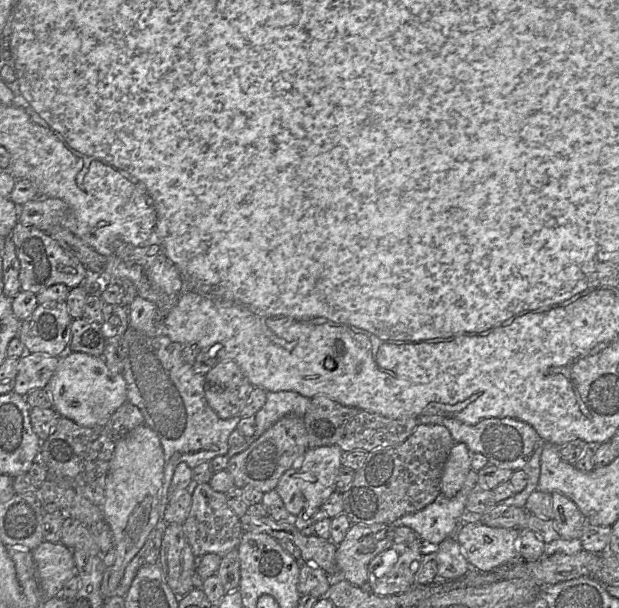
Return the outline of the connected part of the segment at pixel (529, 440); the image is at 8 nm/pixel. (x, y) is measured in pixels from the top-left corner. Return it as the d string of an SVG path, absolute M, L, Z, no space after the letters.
M422 415L417 419L418 424L445 426L456 443L465 443L471 453L483 454L488 459L489 464L512 471L523 470L528 475L526 487L498 504L524 508L528 497L538 487L540 458L546 443L530 424L513 418L486 418L474 425L467 425L456 419L439 415Z

